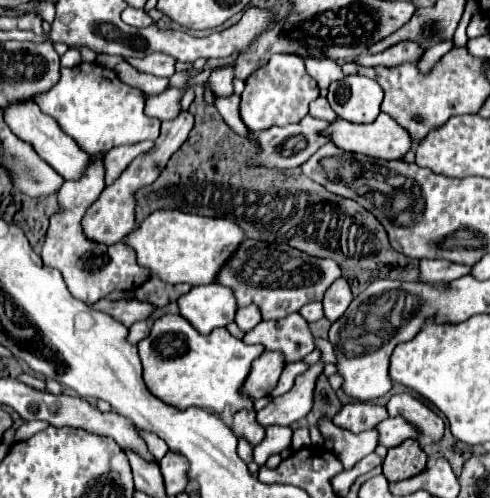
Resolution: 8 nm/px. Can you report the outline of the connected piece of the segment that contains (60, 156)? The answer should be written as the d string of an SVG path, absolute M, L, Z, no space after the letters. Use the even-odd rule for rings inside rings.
M24 100L24 102L8 104L8 106L2 108L2 114L4 114L4 120L6 120L6 124L10 126L10 130L12 130L20 140L28 142L44 162L52 164L52 168L56 168L56 172L58 172L64 180L74 180L74 178L80 174L80 168L84 168L84 164L88 164L90 156L88 156L68 134L64 134L64 132L58 128L56 120L52 120L52 118L46 116L46 114L42 114L34 100Z

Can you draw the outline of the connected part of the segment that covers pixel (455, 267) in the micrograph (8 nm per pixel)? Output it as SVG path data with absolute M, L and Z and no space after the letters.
M420 260L420 280L428 284L450 282L450 280L470 274L470 270L472 266L456 264L450 260Z

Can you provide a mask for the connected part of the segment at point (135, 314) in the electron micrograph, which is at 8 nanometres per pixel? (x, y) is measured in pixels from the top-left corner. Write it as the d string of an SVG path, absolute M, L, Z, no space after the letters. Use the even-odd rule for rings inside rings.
M106 298L96 302L94 308L114 316L124 326L132 326L134 322L148 320L152 316L152 312L156 310L156 306L152 306L148 302L140 302L140 300L118 300L118 302L112 302L112 300L106 300Z

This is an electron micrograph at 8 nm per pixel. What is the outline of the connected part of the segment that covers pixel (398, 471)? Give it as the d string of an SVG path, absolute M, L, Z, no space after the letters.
M404 440L400 446L388 450L384 460L384 476L388 482L412 478L426 468L426 454L416 440Z

